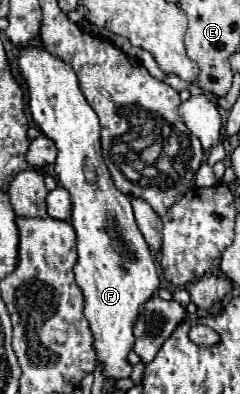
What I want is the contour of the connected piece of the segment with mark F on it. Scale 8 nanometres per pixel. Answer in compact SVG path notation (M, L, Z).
M33 37L25 47L17 47L17 65L29 87L29 109L31 109L33 121L37 123L41 133L53 139L57 145L57 161L55 161L57 183L71 193L71 201L73 201L71 225L75 227L75 233L77 233L77 253L79 253L79 259L75 265L75 281L85 297L85 317L95 335L97 359L103 361L103 373L107 377L129 378L131 365L127 363L127 353L133 347L133 323L139 315L139 307L159 287L159 275L153 263L153 255L141 231L137 229L129 197L113 185L107 165L103 163L101 145L99 145L99 129L101 129L99 119L97 119L97 113L85 101L79 89L75 71L69 67L69 63L65 63L63 59L47 51L41 37Z

